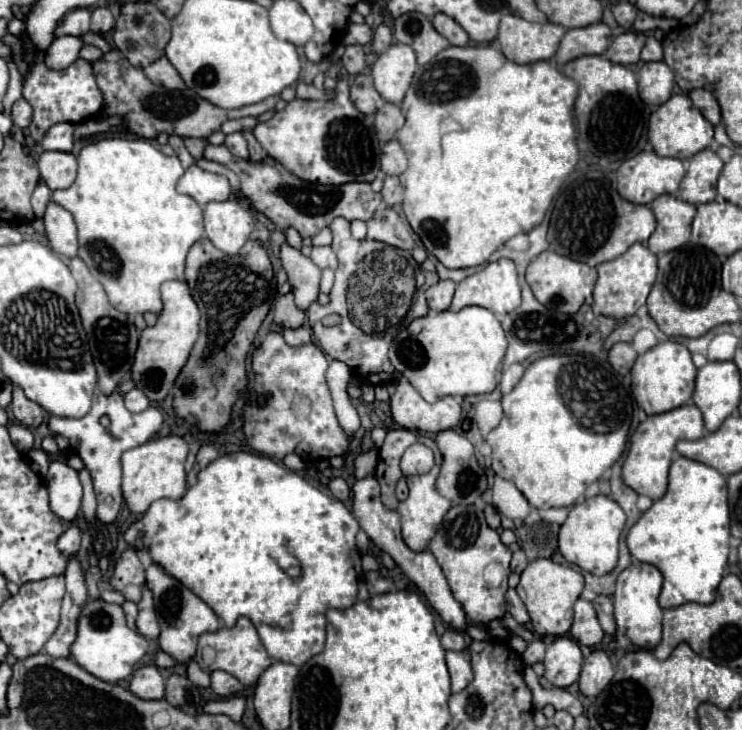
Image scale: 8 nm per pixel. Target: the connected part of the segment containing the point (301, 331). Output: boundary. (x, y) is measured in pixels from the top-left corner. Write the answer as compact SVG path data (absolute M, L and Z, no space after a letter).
M301 326L301 328L295 328L295 330L291 330L291 328L287 328L287 330L283 330L283 338L285 338L285 342L289 344L289 346L303 346L303 344L309 344L311 342L311 330L307 328L307 326Z

